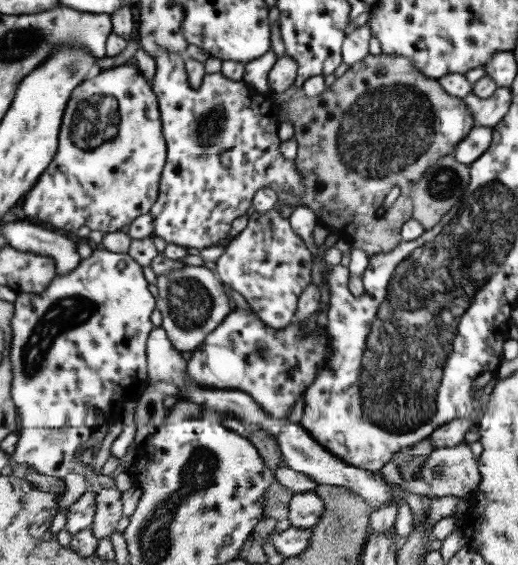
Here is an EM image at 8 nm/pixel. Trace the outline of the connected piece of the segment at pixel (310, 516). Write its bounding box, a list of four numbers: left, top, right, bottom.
[288,491,326,530]

